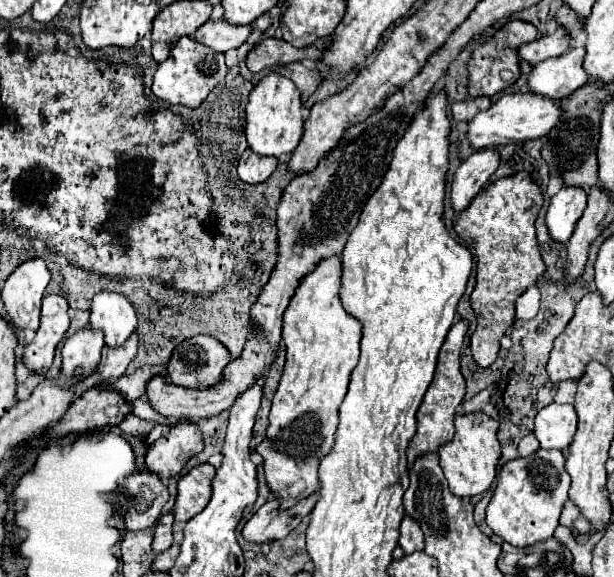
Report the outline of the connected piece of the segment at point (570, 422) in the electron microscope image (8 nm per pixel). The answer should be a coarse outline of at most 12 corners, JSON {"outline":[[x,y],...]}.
{"outline":[[571,404],[535,416],[541,448],[565,450],[577,430]]}

